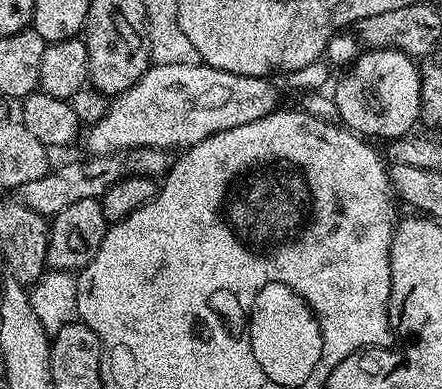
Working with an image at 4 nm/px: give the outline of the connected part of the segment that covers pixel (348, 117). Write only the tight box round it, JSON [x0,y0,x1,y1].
[332,49,422,139]

